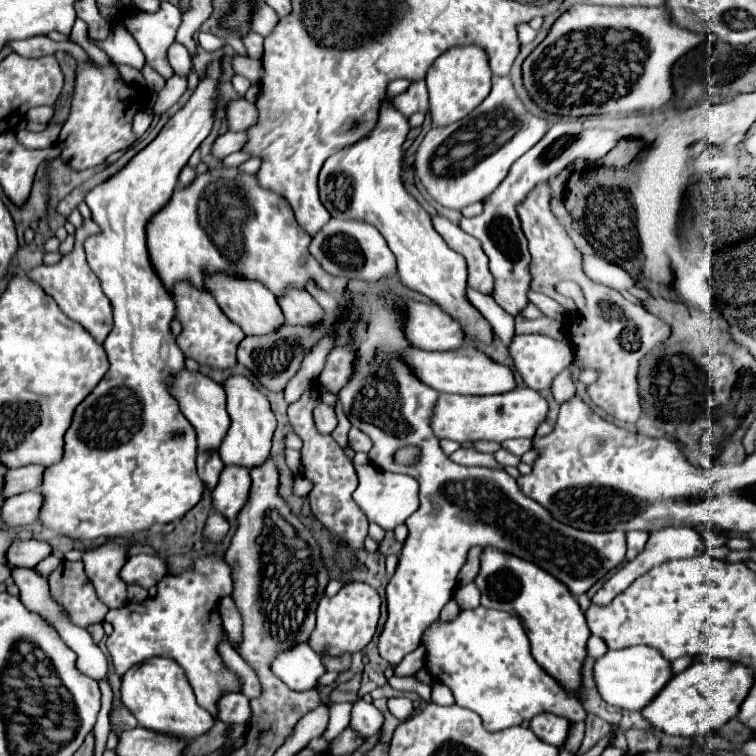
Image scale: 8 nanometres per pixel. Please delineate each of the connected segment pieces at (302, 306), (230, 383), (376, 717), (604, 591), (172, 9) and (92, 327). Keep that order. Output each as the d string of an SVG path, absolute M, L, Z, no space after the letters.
M288 289L278 297L278 305L292 325L314 325L322 317L322 307L304 289Z
M234 375L224 383L226 389L226 409L230 415L230 429L224 437L224 443L220 445L220 459L224 465L240 465L246 469L254 469L256 465L262 465L270 457L270 441L272 433L276 429L276 419L270 411L268 399L260 389L254 389L248 379Z
M358 699L354 703L350 715L350 729L360 733L360 737L370 737L377 733L383 721L382 714L372 703L366 703L364 699Z
M666 527L666 529L660 529L660 531L654 531L650 533L650 539L646 543L646 549L630 563L624 563L606 583L602 589L598 589L598 593L592 597L592 603L604 607L604 605L610 605L610 601L614 599L616 593L622 593L632 581L636 581L638 577L642 577L644 573L648 573L648 569L656 567L656 565L662 565L666 561L678 561L678 559L690 559L690 557L702 557L702 555L708 555L708 545L704 541L704 537L690 529L690 527Z
M162 1L156 13L142 13L138 9L128 9L126 13L122 9L114 21L120 21L128 31L132 31L132 37L136 37L142 53L146 55L146 63L164 79L170 79L172 75L164 73L164 69L170 67L166 51L174 41L180 19L182 11L176 5Z
M84 219L82 227L76 229L74 249L68 255L62 255L62 259L54 265L40 265L32 269L28 277L34 279L38 285L42 285L42 289L54 297L54 301L70 319L80 323L88 333L92 333L92 337L98 343L102 343L112 329L112 303L100 289L100 279L96 277L96 273L92 273L90 265L86 263L86 253L84 253L84 239L96 231L98 231L96 223L92 219Z

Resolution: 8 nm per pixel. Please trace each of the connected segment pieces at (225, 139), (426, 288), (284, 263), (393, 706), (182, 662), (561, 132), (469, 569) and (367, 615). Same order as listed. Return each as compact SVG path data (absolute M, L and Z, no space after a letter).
M226 131L224 135L220 135L220 137L214 141L214 145L212 145L212 155L222 161L222 159L228 157L230 153L240 151L244 143L246 143L246 133Z
M406 79L392 81L386 89L384 105L380 105L380 123L376 123L376 129L368 137L356 141L356 145L326 159L318 177L320 201L336 219L360 219L374 225L398 261L400 283L410 291L428 297L458 321L464 329L464 345L490 345L494 341L494 331L466 297L468 269L464 257L442 241L432 225L432 217L402 185L402 143L406 141L410 125L392 105L392 97L404 93L408 85Z
M222 167L222 169L212 169L212 171L206 171L206 173L198 175L196 181L194 181L192 185L188 185L188 187L184 187L184 189L176 189L174 195L172 195L172 199L168 201L168 205L166 205L160 213L156 213L156 217L152 217L152 221L148 223L146 233L148 233L148 251L150 251L152 265L156 267L156 273L158 273L160 279L164 281L166 289L172 289L172 285L174 285L176 281L180 281L180 279L190 279L194 285L204 287L204 283L202 283L202 269L204 269L204 267L210 269L210 271L234 271L234 273L240 273L242 277L258 279L258 281L262 281L274 295L280 295L288 285L304 287L306 281L308 281L310 277L312 277L322 289L326 289L326 291L342 293L342 291L346 289L346 279L344 279L344 277L332 277L332 275L328 275L326 271L322 271L322 267L318 265L318 261L308 253L308 245L310 245L310 239L312 239L312 237L306 235L306 233L300 229L300 225L296 223L294 213L292 213L290 205L286 203L286 199L282 199L282 197L278 197L278 195L274 195L274 193L270 193L270 191L266 191L266 189L262 189L262 187L258 187L254 175L242 175L242 173L238 173L238 169L226 169L226 167Z
M408 697L388 699L388 709L390 709L390 713L392 713L394 717L398 717L400 721L406 721L406 719L412 715L412 711L414 711L412 701L410 701Z
M220 555L196 559L188 571L180 575L166 575L158 583L156 597L142 603L126 603L124 607L112 609L106 615L106 621L114 625L114 633L108 637L106 647L118 677L152 657L172 659L184 669L186 679L196 695L196 703L212 715L216 715L216 701L222 693L240 691L236 675L226 669L216 653L222 625L218 599L232 593L230 569L220 559Z
M580 121L554 123L550 131L544 135L544 139L536 143L530 151L526 151L510 167L510 173L496 187L496 191L484 199L482 213L472 219L462 217L460 227L482 243L482 249L490 259L490 271L494 273L494 279L506 279L506 285L494 285L492 297L510 315L516 315L520 309L528 305L526 293L530 289L528 265L531 262L531 255L528 253L528 243L520 227L520 219L516 215L516 207L524 201L524 197L528 195L528 189L534 189L536 185L546 183L550 177L558 175L562 169L566 169L566 165L570 165L576 159L596 161L604 157L618 143L618 139L620 135L610 129L582 129Z
M472 547L470 551L468 551L468 557L466 557L466 563L462 565L462 569L460 569L460 573L458 573L458 583L460 585L468 585L474 577L476 577L476 573L478 573L478 557L480 557L480 547Z
M346 585L334 597L324 597L318 605L316 629L310 637L310 647L318 653L340 655L344 651L354 653L368 645L380 617L380 597L370 585Z

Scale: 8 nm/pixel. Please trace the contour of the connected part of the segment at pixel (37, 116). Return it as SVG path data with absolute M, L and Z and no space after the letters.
M48 106L34 107L26 114L28 121L47 124L54 115L54 109Z

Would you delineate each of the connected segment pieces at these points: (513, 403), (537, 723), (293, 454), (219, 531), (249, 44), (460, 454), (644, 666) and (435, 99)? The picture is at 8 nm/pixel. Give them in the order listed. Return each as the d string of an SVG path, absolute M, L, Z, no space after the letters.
M516 387L500 395L484 395L484 397L442 393L436 401L432 429L438 439L446 437L458 443L488 439L502 443L506 439L516 439L516 437L534 437L526 433L536 433L536 427L546 419L546 413L548 413L546 399L530 387Z
M550 713L536 715L530 721L530 729L540 737L544 743L550 743L554 747L562 747L568 739L568 727L570 723L564 717L556 717Z
M284 449L286 455L286 463L294 473L302 473L302 465L300 465L300 453L294 449Z
M212 511L208 515L208 521L206 521L206 527L204 527L204 539L208 543L222 543L222 539L226 537L230 529L230 524L228 521L224 521L224 517L216 511Z
M254 31L242 35L242 43L246 45L248 55L250 55L252 59L260 59L260 57L262 57L262 41L264 41L264 37L260 37L260 35L254 33Z
M458 449L450 455L452 461L460 463L460 465L482 465L482 467L500 467L492 455L486 455L486 453L480 453L476 449Z
M636 645L620 651L606 651L594 663L594 681L600 697L608 705L626 711L640 711L644 705L648 705L670 681L670 677L672 677L670 663L654 647L648 645Z
M456 47L446 51L432 63L432 67L426 73L426 85L430 97L432 127L444 127L464 119L472 109L476 109L476 105L480 105L480 101L484 101L492 87L492 71L482 49Z

